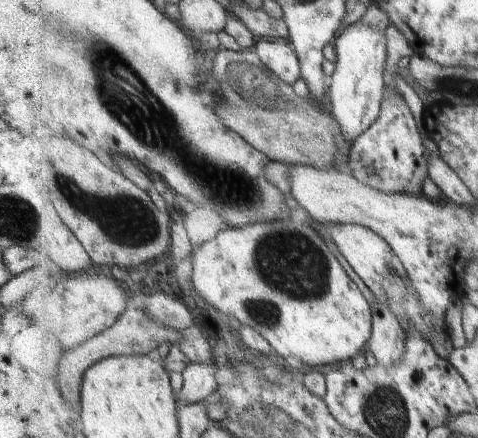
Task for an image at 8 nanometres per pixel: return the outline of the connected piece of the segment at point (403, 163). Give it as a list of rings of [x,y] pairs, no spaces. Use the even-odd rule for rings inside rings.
[[[385,99],[378,119],[353,142],[348,167],[356,179],[380,191],[420,195],[429,176],[429,161],[424,151],[424,141],[406,101]]]

